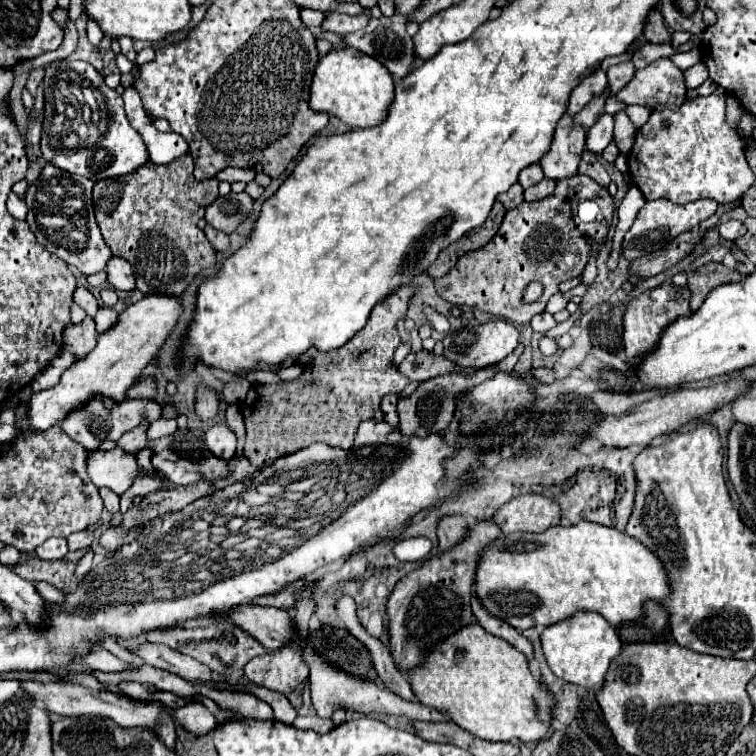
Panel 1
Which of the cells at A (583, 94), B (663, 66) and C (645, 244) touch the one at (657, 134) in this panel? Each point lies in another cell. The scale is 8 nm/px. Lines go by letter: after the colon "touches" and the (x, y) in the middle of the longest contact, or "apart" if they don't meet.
A: apart
B: touches (670, 109)
C: touches (683, 203)

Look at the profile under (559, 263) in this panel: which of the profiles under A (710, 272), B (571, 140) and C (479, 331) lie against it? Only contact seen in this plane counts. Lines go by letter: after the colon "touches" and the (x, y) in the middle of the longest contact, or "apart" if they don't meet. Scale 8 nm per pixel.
A: apart
B: touches (567, 177)
C: touches (504, 319)

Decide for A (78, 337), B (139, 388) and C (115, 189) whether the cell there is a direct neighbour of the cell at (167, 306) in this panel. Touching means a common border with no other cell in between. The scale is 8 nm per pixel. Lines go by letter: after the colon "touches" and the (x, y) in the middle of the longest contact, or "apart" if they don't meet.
A: touches (92, 349)
B: touches (130, 387)
C: touches (162, 292)

